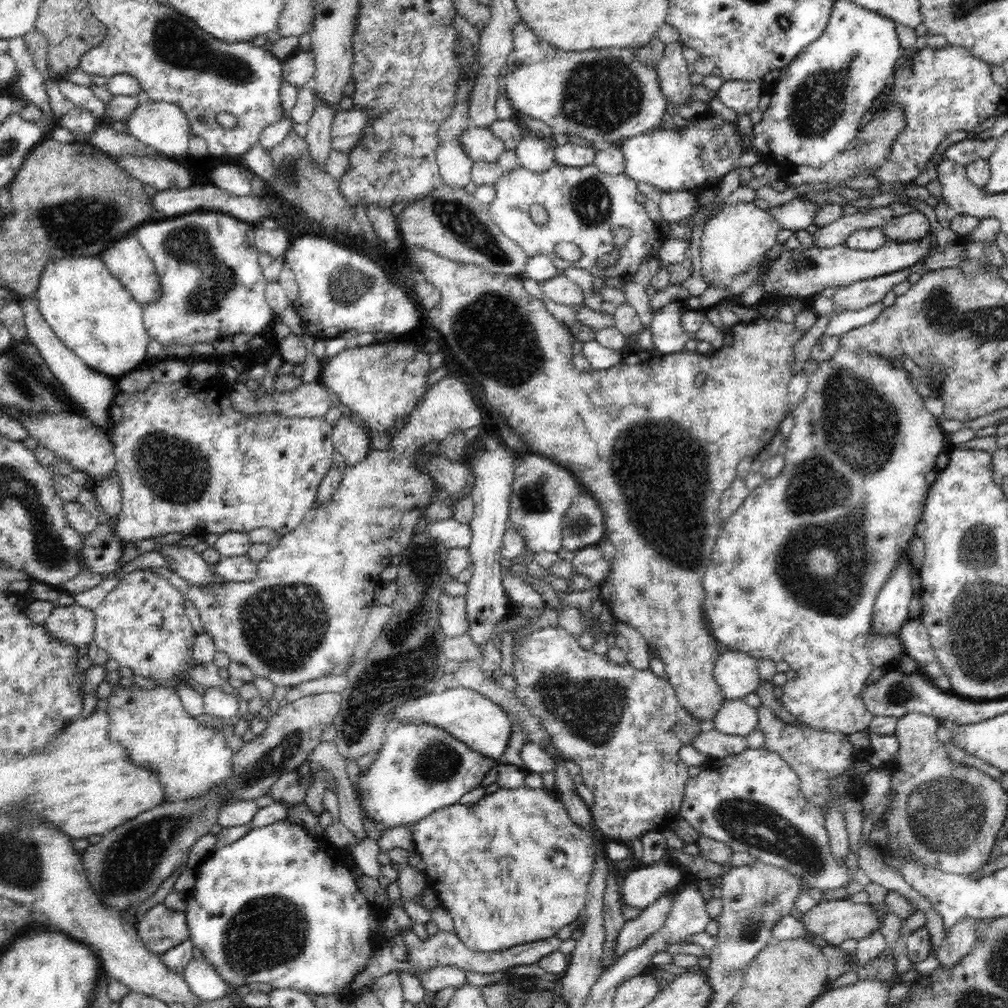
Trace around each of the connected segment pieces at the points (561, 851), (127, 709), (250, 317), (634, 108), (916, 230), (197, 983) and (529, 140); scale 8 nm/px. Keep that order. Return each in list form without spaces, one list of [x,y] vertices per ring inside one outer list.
[[[526,786],[514,789],[499,788],[489,795],[485,794],[471,805],[451,804],[446,808],[440,808],[436,812],[430,813],[428,818],[418,820],[409,828],[412,831],[412,837],[414,837],[414,850],[416,853],[420,853],[425,864],[424,871],[426,876],[430,878],[430,888],[438,893],[440,906],[444,907],[452,916],[458,939],[470,950],[486,953],[502,952],[522,944],[545,940],[556,935],[564,926],[568,926],[574,920],[581,918],[580,912],[586,908],[588,884],[590,884],[592,874],[595,872],[594,863],[596,863],[597,858],[595,845],[603,843],[604,846],[605,844],[605,840],[601,839],[600,835],[597,836],[594,831],[585,830],[574,824],[564,807],[564,803],[560,801],[555,792],[548,792],[544,788],[530,789]]]
[[[117,684],[107,697],[105,711],[110,719],[110,726],[107,728],[109,739],[129,746],[130,760],[134,764],[148,764],[160,776],[158,784],[164,788],[164,802],[200,798],[212,788],[226,784],[226,780],[232,776],[234,751],[226,743],[224,734],[214,727],[206,727],[196,717],[188,715],[174,690],[160,686],[150,690],[136,686],[126,689]]]
[[[194,211],[185,215],[144,223],[136,228],[135,235],[153,262],[156,276],[162,285],[159,297],[143,306],[143,323],[152,340],[167,346],[189,346],[196,343],[211,345],[235,334],[268,335],[275,320],[267,303],[267,280],[258,261],[260,251],[244,242],[251,235],[248,223],[218,211]]]
[[[524,22],[512,30],[514,50],[506,62],[509,70],[502,84],[503,94],[511,102],[515,119],[530,116],[546,122],[555,134],[579,135],[597,145],[614,144],[648,130],[662,128],[662,116],[666,113],[667,96],[662,94],[657,68],[651,68],[636,60],[630,48],[604,48],[592,52],[556,50],[556,47],[538,38]]]
[[[915,210],[913,213],[894,216],[888,224],[884,224],[884,234],[887,240],[896,242],[918,242],[928,234],[930,225],[926,216]]]
[[[201,955],[188,962],[182,975],[190,992],[200,1000],[211,1001],[225,995],[227,983]]]
[[[525,132],[525,137],[515,148],[518,164],[534,173],[546,172],[555,162],[553,148],[538,137]]]

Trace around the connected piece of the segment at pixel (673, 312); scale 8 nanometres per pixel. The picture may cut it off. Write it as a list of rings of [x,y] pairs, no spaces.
[[[674,300],[657,310],[649,328],[658,354],[676,354],[685,350],[690,338],[680,318],[686,309],[684,301]]]

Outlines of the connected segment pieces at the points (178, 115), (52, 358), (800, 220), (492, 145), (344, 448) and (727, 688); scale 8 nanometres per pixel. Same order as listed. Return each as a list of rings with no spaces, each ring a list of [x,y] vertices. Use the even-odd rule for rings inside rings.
[[[148,99],[145,102],[138,103],[138,106],[123,123],[128,129],[127,134],[130,134],[146,147],[164,154],[169,159],[192,157],[190,142],[193,135],[190,125],[185,112],[182,112],[182,109],[176,104],[154,102]]]
[[[35,292],[28,294],[28,296],[17,297],[22,310],[24,311],[24,322],[26,323],[27,338],[32,341],[35,350],[40,354],[40,357],[48,365],[48,369],[52,375],[63,384],[64,389],[68,395],[72,397],[76,406],[83,411],[92,424],[106,432],[112,430],[115,420],[111,418],[110,408],[114,405],[114,398],[117,394],[114,391],[116,379],[104,376],[90,369],[80,357],[74,355],[62,344],[62,341],[54,335],[54,331],[47,326],[43,320],[41,312],[38,308],[37,296]]]
[[[795,197],[782,206],[769,207],[767,211],[774,217],[781,228],[786,230],[811,229],[814,215],[818,212],[814,202]]]
[[[470,124],[460,136],[459,145],[464,154],[474,163],[476,161],[497,162],[506,149],[504,143],[496,138],[490,128],[480,128]]]
[[[342,416],[338,423],[331,427],[331,439],[333,450],[336,450],[344,458],[347,467],[364,460],[372,450],[370,438],[367,438],[362,427],[346,416]]]
[[[728,649],[717,658],[714,676],[726,700],[742,699],[755,692],[760,684],[758,659],[748,653]]]

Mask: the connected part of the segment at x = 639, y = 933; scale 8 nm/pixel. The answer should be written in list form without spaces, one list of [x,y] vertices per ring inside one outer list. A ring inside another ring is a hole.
[[[662,896],[654,904],[643,909],[640,916],[634,920],[626,921],[618,934],[618,938],[616,938],[617,946],[613,964],[616,964],[628,950],[637,948],[651,934],[654,934],[664,924],[670,908],[670,899]]]

